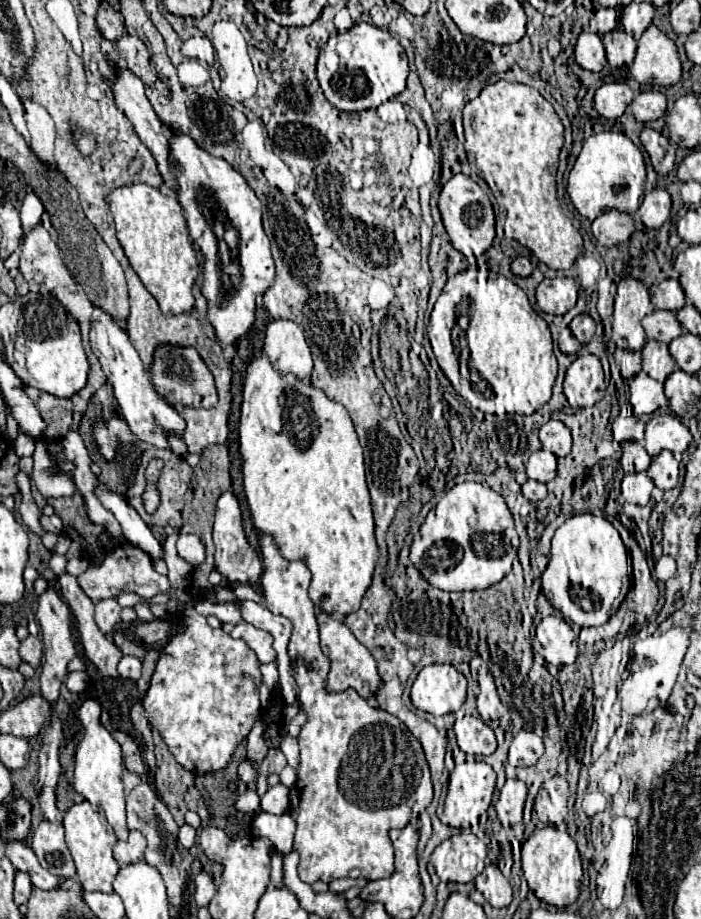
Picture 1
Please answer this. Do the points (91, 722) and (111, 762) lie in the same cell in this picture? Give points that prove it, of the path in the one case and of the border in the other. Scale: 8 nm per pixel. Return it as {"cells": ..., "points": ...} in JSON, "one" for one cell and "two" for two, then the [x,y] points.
{"cells":"one","points":[[99,743]]}

